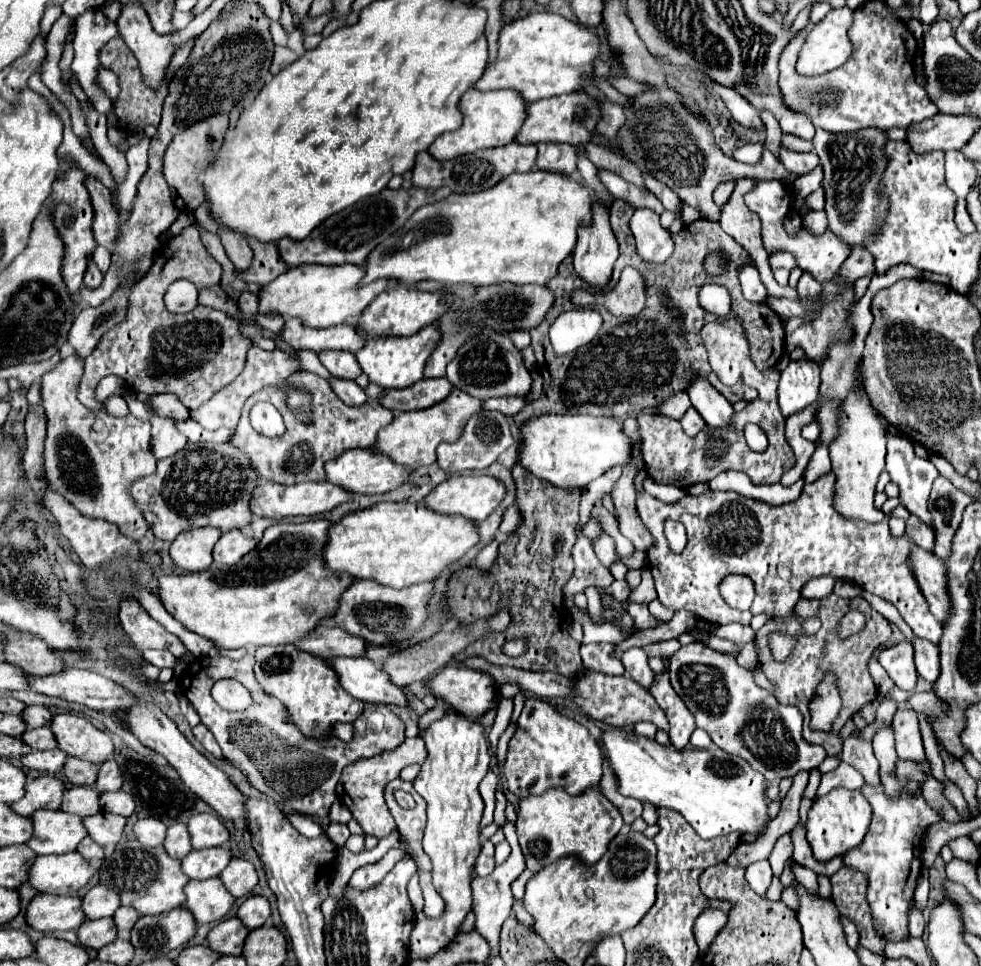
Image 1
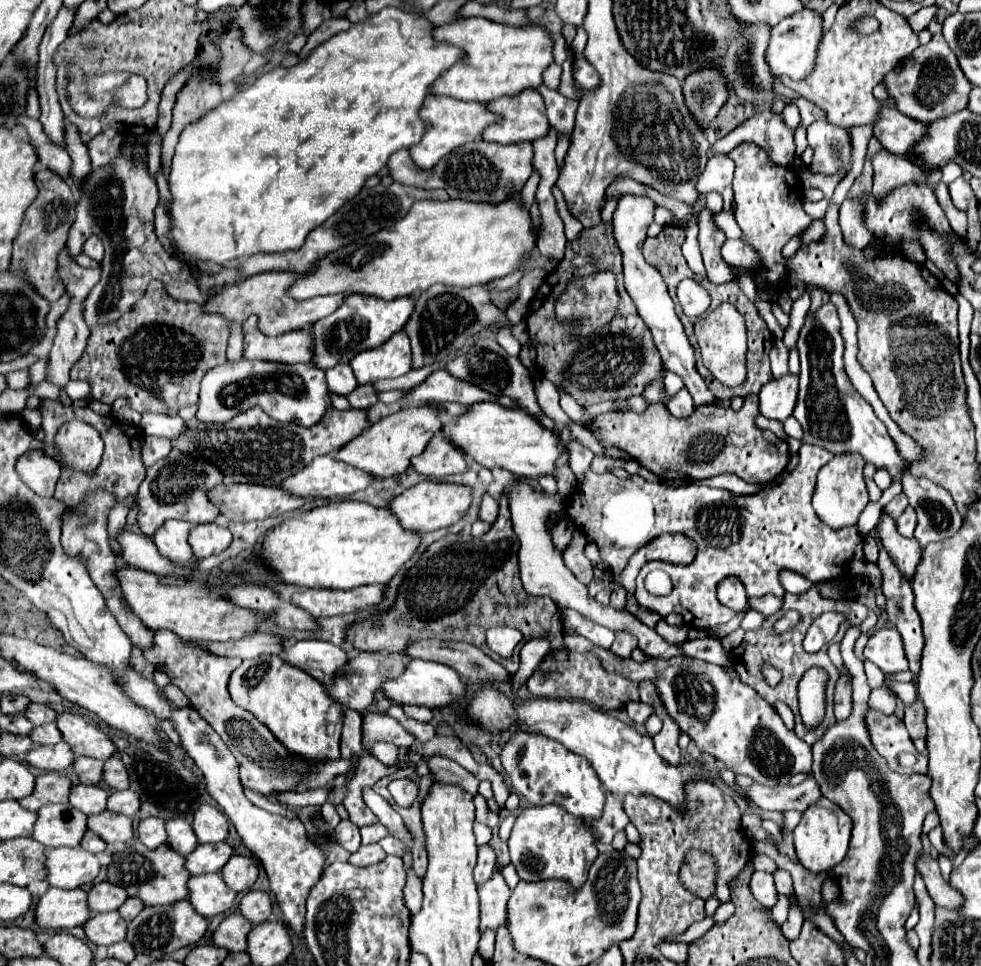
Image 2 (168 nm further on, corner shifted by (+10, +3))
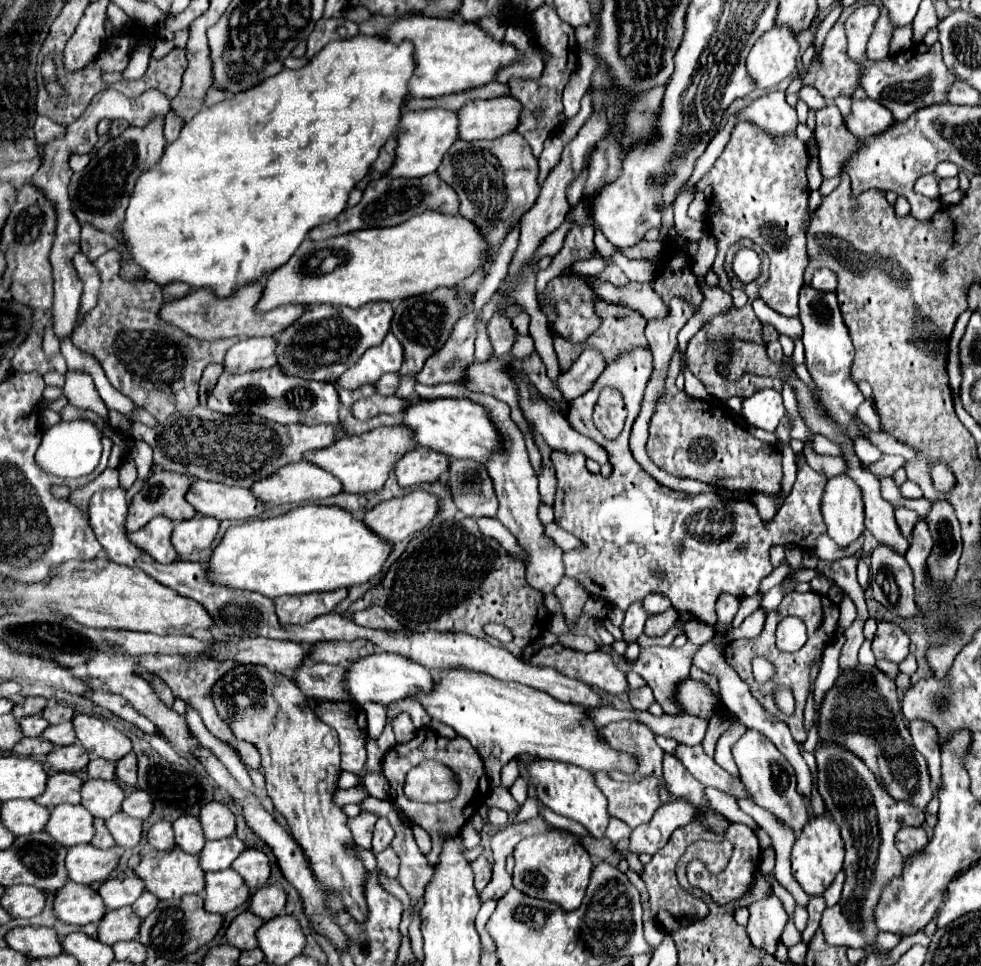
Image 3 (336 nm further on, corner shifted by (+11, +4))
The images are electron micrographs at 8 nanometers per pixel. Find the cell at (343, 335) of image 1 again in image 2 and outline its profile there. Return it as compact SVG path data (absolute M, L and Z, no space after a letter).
M249 317L243 325L245 347L243 357L247 359L263 359L277 363L307 363L313 361L313 339L309 331L293 331L277 337L265 337L265 333L257 333L257 321Z

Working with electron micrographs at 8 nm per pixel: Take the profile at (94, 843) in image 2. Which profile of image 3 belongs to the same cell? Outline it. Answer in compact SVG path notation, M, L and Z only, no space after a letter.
M96 818L96 820L94 820L94 828L96 828L96 836L94 836L92 844L94 844L96 848L102 848L102 850L106 850L106 848L114 846L114 840L112 840L112 834L108 832L108 828L106 828L104 820Z

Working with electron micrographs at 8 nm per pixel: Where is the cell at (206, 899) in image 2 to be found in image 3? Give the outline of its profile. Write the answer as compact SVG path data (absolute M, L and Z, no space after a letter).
M220 870L206 874L204 908L216 914L228 914L250 898L250 888L236 870Z

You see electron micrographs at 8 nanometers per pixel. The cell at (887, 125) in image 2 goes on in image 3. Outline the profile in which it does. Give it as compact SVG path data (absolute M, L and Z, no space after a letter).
M864 98L864 100L852 102L852 110L848 118L844 118L844 124L852 134L872 136L872 134L884 132L892 124L892 120L894 120L892 112L886 112L882 104L870 98Z

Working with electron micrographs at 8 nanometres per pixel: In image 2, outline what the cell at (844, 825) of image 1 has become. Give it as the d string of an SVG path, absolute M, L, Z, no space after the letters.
M821 797L817 803L809 805L809 809L803 813L799 825L793 829L795 851L797 851L799 863L811 873L831 871L831 867L841 863L847 853L851 829L853 829L851 817L847 817L847 813L837 803Z

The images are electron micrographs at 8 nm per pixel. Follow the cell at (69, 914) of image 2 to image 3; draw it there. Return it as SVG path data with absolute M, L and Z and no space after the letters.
M68 880L66 886L60 888L56 894L54 912L66 924L86 926L100 922L106 914L106 906L94 886L76 884L74 880Z

